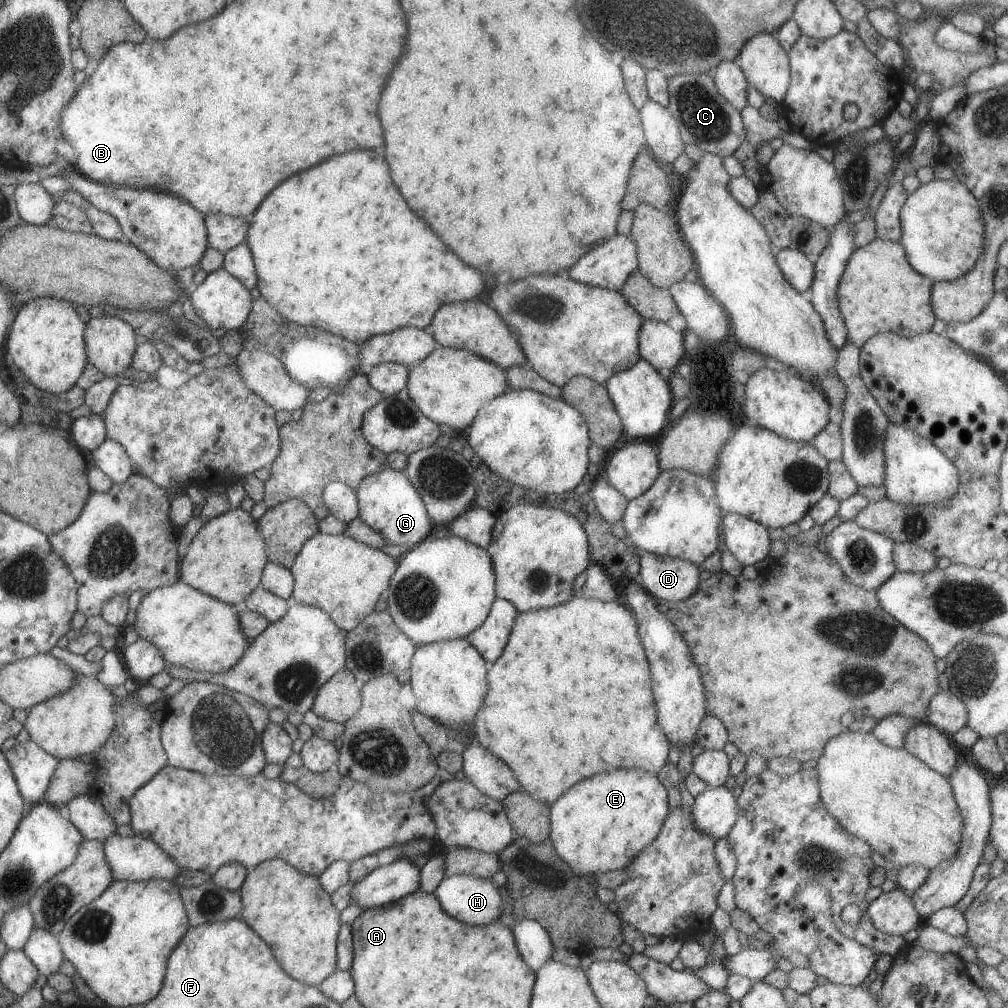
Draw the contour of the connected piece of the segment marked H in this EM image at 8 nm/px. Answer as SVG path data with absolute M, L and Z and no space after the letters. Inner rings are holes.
M452 875L444 877L438 888L433 892L442 908L456 920L469 925L489 925L498 921L504 912L504 900L501 889L491 879L483 879L472 875Z

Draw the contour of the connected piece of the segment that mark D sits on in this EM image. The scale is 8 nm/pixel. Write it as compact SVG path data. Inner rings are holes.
M645 551L640 557L639 583L658 601L681 601L698 590L702 568L690 561Z

